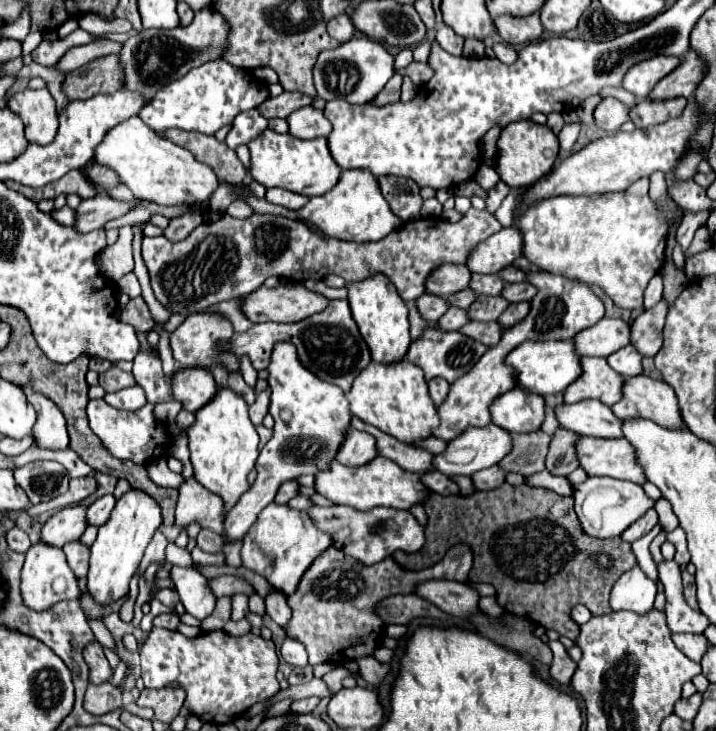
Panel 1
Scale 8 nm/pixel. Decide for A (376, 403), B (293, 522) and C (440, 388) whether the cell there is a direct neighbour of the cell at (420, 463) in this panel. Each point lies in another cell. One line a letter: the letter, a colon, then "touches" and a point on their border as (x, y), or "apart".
A: touches (384, 432)
B: apart
C: apart

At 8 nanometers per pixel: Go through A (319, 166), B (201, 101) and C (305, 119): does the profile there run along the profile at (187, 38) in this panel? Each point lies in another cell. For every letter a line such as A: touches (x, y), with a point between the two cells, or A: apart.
A: apart
B: touches (183, 75)
C: apart

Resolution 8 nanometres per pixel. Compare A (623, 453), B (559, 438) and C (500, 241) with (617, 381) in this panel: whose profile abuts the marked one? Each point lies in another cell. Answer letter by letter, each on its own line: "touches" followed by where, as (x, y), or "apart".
A: apart
B: apart
C: apart

